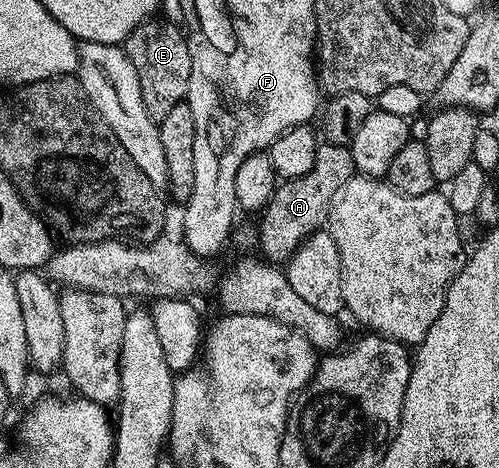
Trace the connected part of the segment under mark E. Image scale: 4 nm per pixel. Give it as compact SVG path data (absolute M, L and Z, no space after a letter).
M165 18L144 21L124 41L126 56L136 66L136 78L140 78L140 94L144 98L144 110L160 122L172 106L183 103L192 78L192 58L187 33L179 25Z

